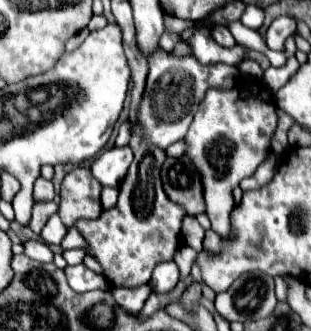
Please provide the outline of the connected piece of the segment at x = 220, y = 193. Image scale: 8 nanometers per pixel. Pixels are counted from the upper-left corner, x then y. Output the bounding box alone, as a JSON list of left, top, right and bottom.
[186,84,276,236]

